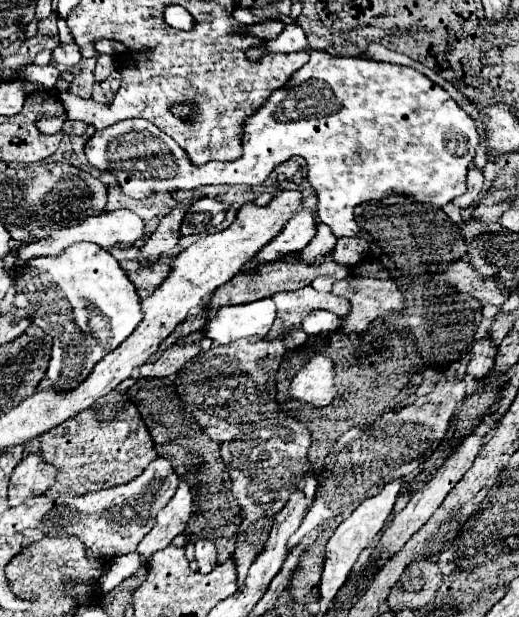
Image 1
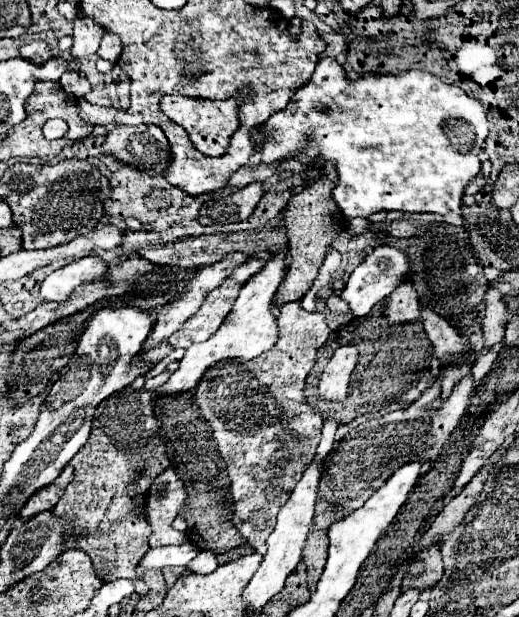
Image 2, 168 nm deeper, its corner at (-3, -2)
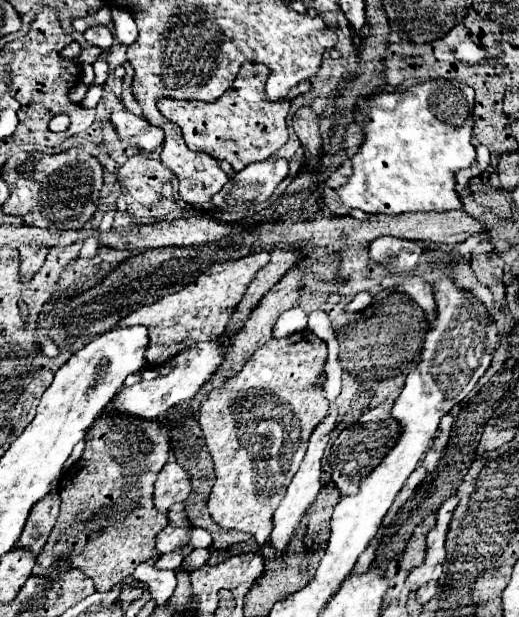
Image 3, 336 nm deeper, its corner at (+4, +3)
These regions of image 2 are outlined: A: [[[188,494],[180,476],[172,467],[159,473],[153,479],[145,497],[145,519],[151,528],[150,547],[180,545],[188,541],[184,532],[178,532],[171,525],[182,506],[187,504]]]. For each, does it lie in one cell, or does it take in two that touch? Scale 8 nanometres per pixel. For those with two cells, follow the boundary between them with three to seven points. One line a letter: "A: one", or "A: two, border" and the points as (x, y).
A: one

